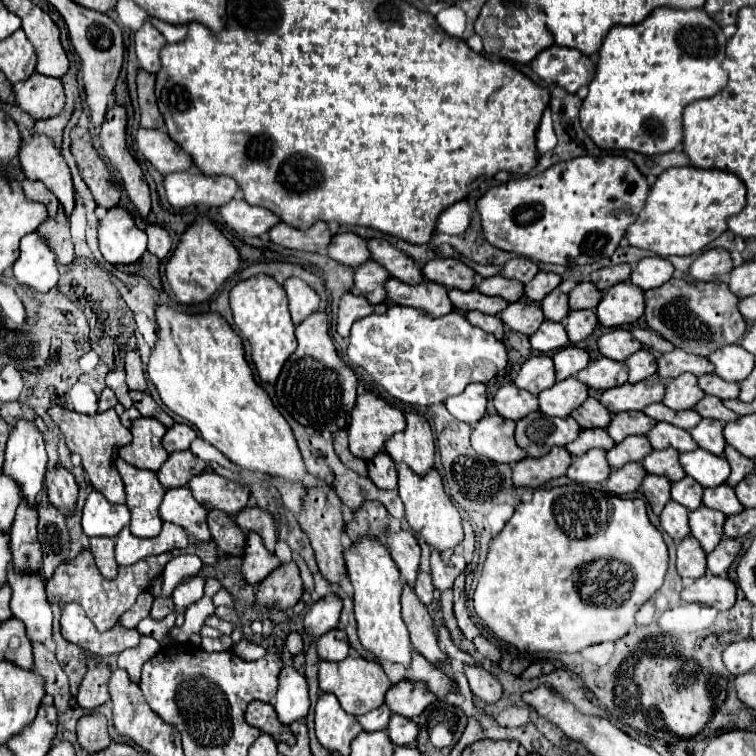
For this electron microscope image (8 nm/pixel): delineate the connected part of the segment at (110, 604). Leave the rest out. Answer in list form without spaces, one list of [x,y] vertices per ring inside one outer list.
[[[84,548],[74,560],[64,562],[56,568],[54,576],[46,582],[46,596],[50,604],[56,602],[76,602],[84,608],[84,612],[88,612],[88,618],[94,622],[94,626],[98,628],[98,632],[106,632],[112,630],[120,616],[132,608],[132,604],[136,602],[136,598],[146,592],[152,584],[152,580],[156,576],[162,574],[164,566],[172,560],[172,552],[160,554],[160,556],[150,556],[146,560],[140,560],[132,566],[122,566],[118,570],[118,576],[114,580],[104,580],[102,574],[98,572],[92,554]]]

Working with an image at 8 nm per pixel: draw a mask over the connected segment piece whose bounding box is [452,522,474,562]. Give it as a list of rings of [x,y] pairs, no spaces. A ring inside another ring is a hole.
[[[464,522],[464,540],[462,540],[462,542],[458,544],[458,548],[454,548],[452,552],[464,556],[466,562],[472,560],[472,554],[474,554],[474,532],[472,532],[470,522]]]

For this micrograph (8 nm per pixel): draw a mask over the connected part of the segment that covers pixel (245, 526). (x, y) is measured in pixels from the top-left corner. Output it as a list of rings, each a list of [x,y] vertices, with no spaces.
[[[256,506],[254,508],[244,508],[242,512],[238,512],[238,516],[234,516],[234,522],[244,532],[260,534],[266,550],[274,552],[274,546],[276,546],[276,524],[274,524],[274,518],[272,518],[270,512],[260,510]]]

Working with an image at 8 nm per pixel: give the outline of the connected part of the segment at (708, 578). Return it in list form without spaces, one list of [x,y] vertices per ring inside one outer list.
[[[704,574],[694,584],[680,592],[680,598],[690,604],[702,604],[716,610],[728,610],[736,600],[736,586],[728,578],[720,578],[714,574]]]

